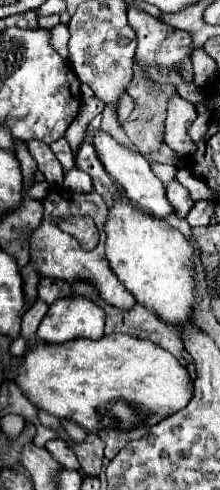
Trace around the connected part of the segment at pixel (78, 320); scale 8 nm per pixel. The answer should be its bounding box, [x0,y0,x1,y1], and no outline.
[36,297,104,343]

